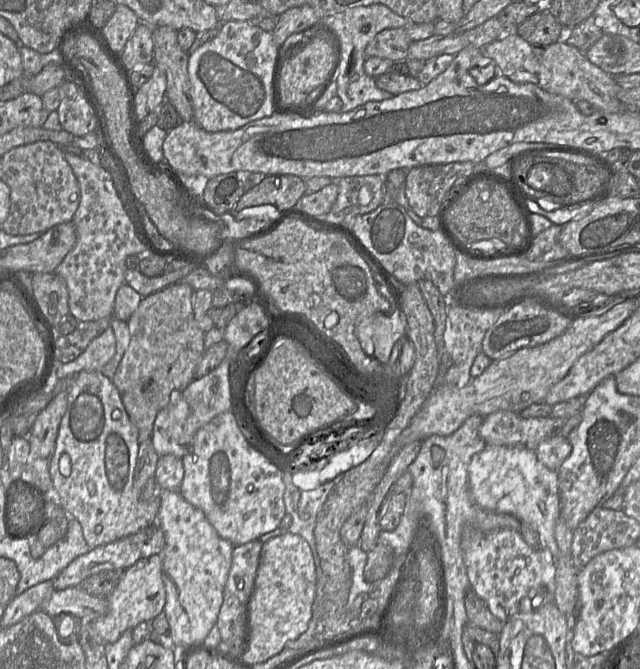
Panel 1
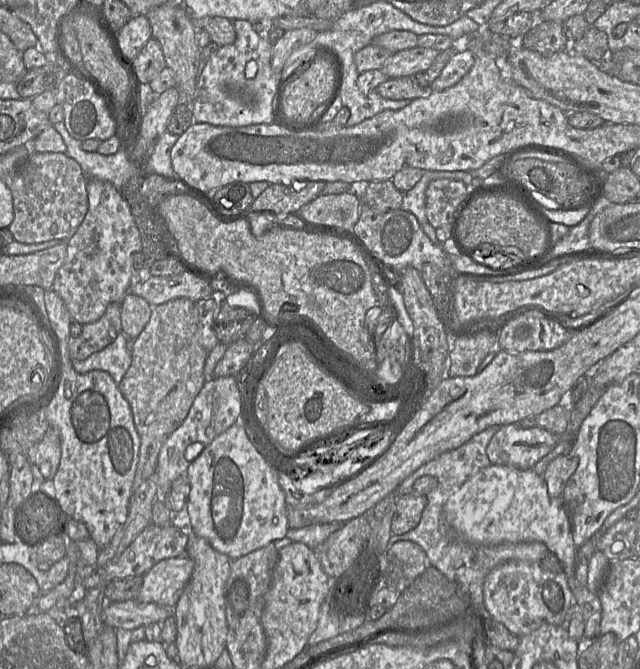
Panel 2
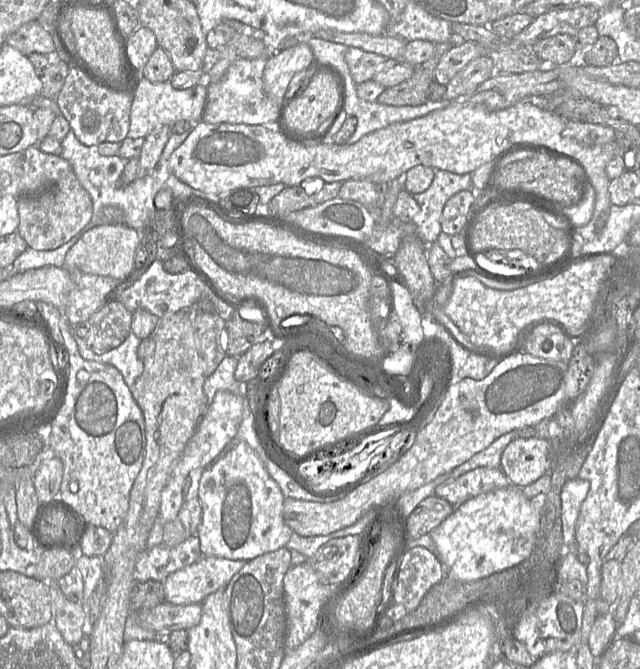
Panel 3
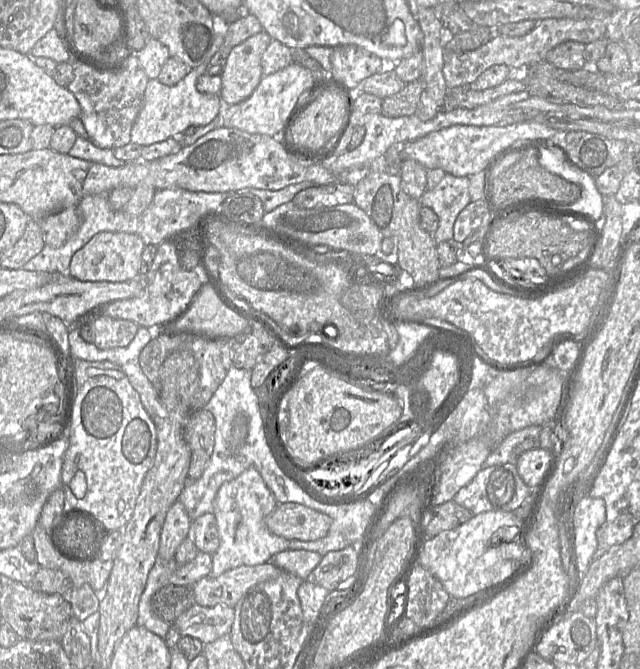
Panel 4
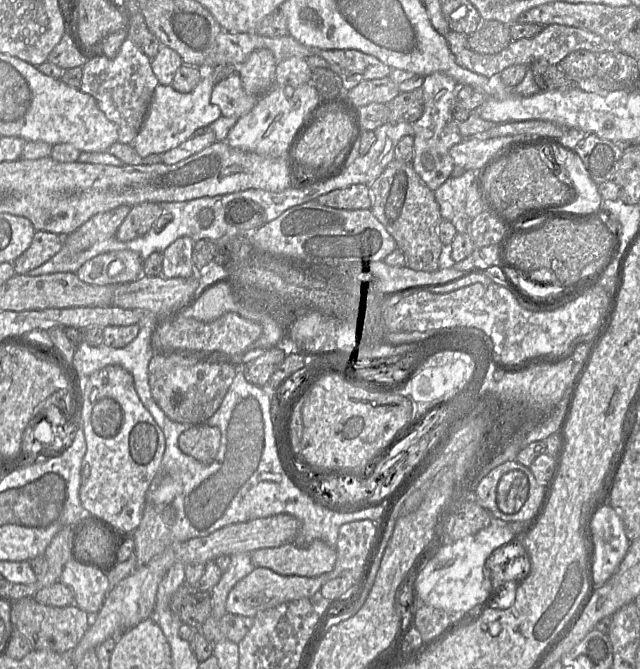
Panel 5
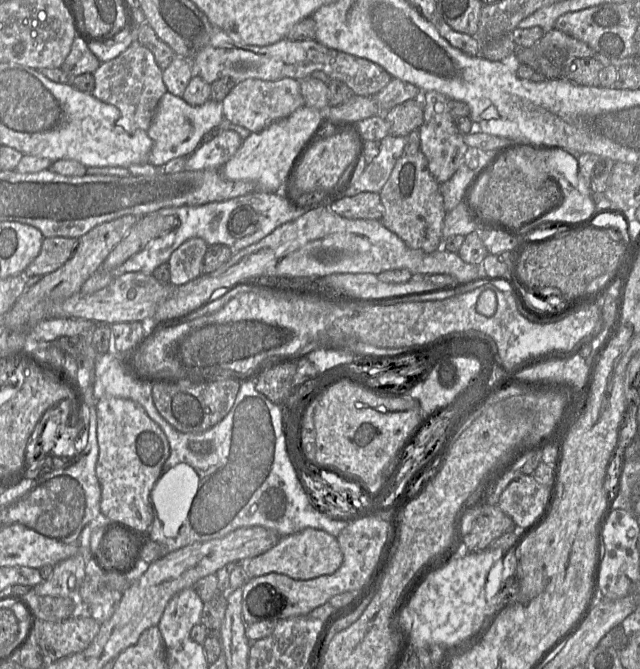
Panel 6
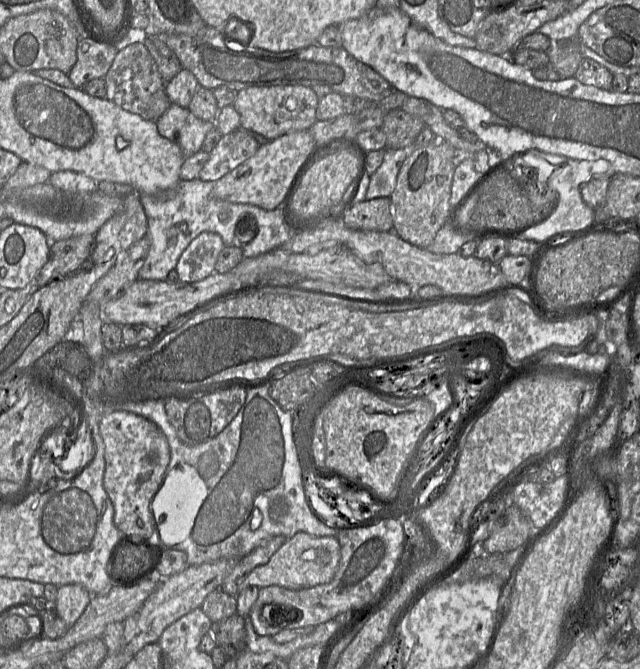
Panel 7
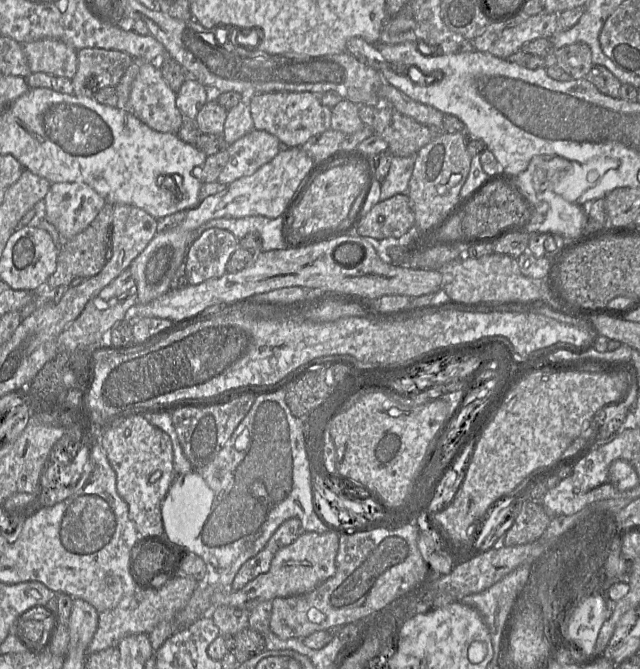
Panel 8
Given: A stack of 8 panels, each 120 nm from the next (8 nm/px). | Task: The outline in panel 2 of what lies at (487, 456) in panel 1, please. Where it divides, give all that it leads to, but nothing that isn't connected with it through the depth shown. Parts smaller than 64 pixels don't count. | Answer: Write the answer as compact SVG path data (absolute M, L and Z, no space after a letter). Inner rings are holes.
M494 465L481 469L469 478L444 504L444 518L453 532L474 544L538 542L547 547L562 565L574 602L581 611L586 641L600 635L602 606L596 593L579 585L574 575L577 547L571 522L562 498L551 496L543 476L533 469Z

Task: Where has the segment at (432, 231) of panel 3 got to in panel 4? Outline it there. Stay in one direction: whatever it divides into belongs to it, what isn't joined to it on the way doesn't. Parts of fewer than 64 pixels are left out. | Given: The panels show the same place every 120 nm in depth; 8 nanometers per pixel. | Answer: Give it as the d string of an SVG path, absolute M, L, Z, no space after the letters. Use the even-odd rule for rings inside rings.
M444 173L440 182L432 190L426 190L418 200L420 205L432 209L438 217L437 230L429 233L437 244L453 239L455 220L471 202L469 177Z

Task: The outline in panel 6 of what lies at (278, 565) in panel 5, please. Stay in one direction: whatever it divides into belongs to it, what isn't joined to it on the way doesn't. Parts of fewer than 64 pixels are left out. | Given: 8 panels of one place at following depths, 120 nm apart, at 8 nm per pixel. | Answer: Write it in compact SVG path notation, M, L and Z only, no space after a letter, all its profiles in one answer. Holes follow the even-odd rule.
M305 528L301 532L282 537L267 552L247 560L245 571L249 578L278 573L296 580L309 580L334 573L342 561L343 555L336 537L323 530Z

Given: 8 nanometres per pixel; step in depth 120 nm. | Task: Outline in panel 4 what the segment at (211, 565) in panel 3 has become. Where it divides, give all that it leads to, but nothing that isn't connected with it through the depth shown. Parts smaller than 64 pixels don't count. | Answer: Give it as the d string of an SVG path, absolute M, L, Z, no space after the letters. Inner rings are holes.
M273 562L254 566L239 566L218 577L207 576L191 586L197 605L218 604L234 607L254 586L276 579L282 572Z

